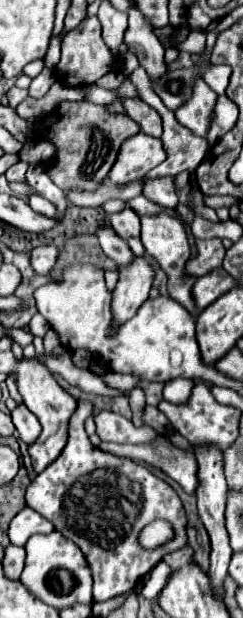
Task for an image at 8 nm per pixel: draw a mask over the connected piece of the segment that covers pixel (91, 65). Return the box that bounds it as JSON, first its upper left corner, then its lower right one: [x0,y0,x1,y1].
[55,16,119,86]

